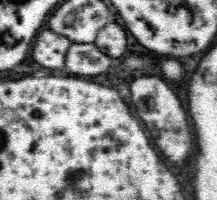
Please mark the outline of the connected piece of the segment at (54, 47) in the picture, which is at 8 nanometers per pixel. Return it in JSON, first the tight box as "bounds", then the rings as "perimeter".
{"bounds":[32,29,70,73],"perimeter":[[[50,29],[42,30],[42,32],[36,36],[32,54],[34,54],[34,60],[36,60],[40,66],[52,68],[52,70],[56,70],[56,73],[63,73],[66,52],[68,52],[70,45],[70,41],[68,41],[66,37],[58,35],[50,31]]]}

